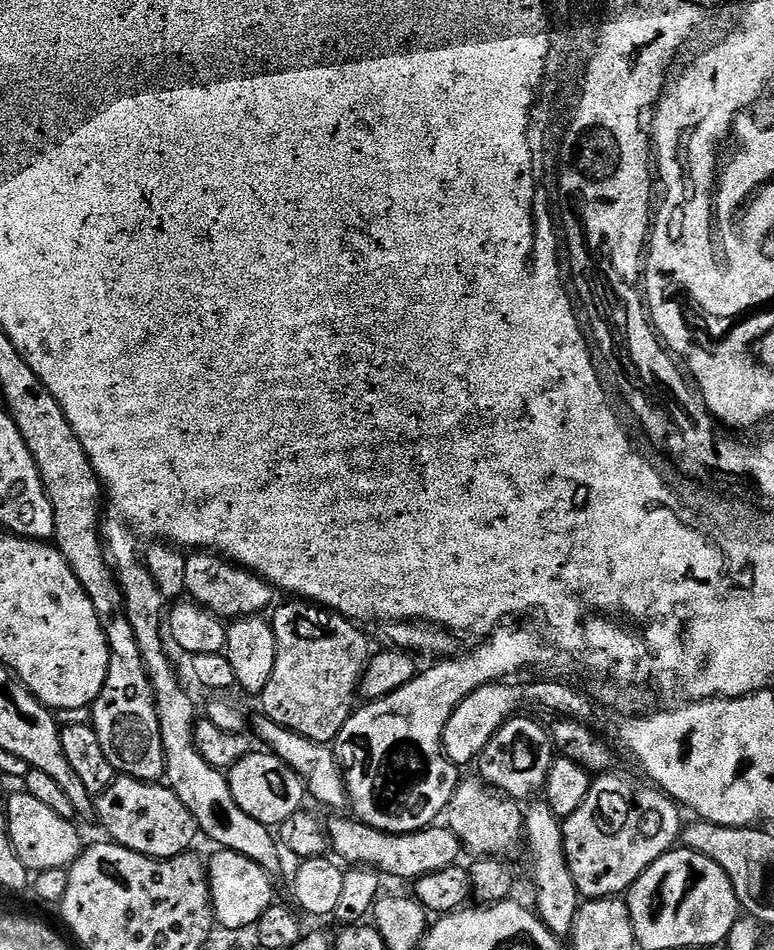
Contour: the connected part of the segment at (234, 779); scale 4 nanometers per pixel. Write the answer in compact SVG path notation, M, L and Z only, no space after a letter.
M249 751L248 755L227 769L226 777L234 802L238 802L238 806L242 806L250 818L259 824L279 826L305 807L305 783L278 756L264 752Z

